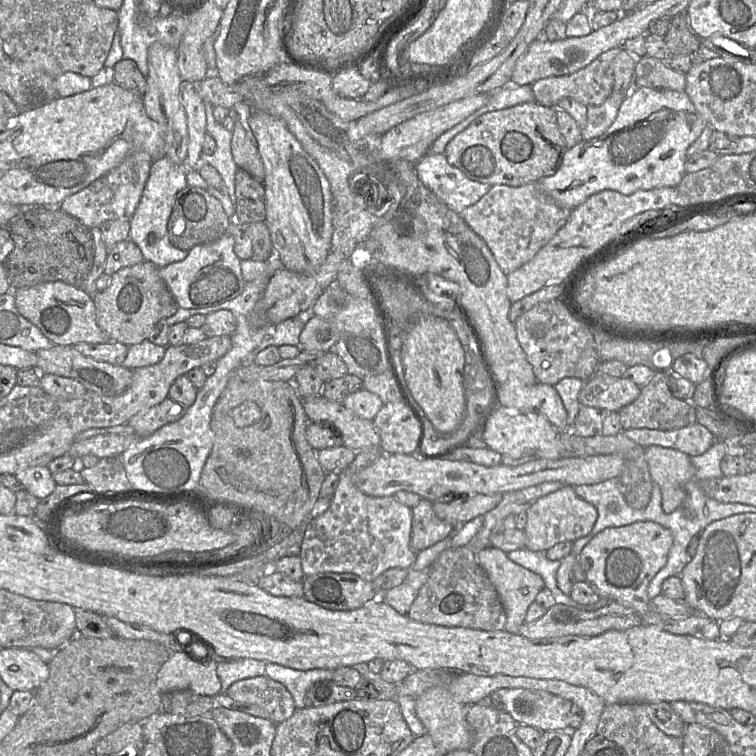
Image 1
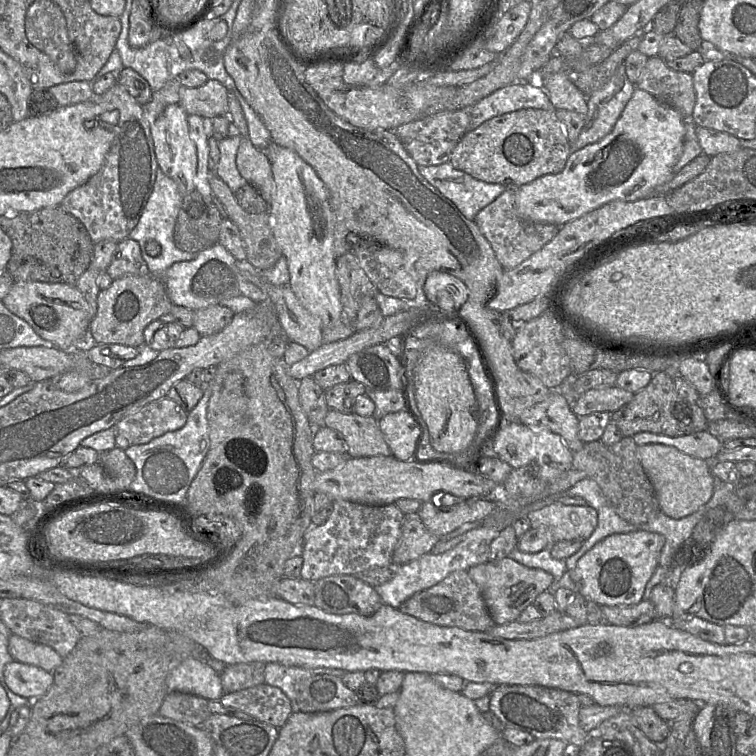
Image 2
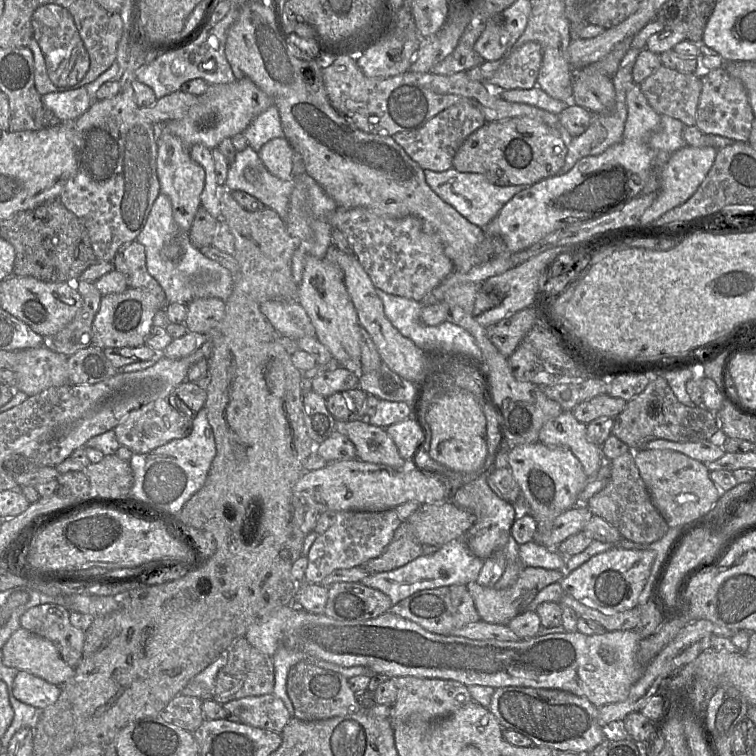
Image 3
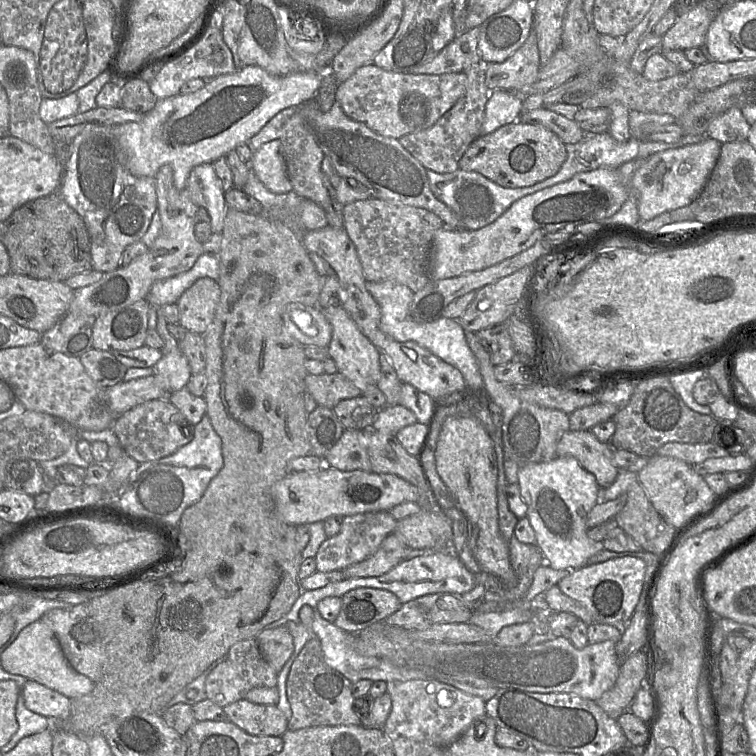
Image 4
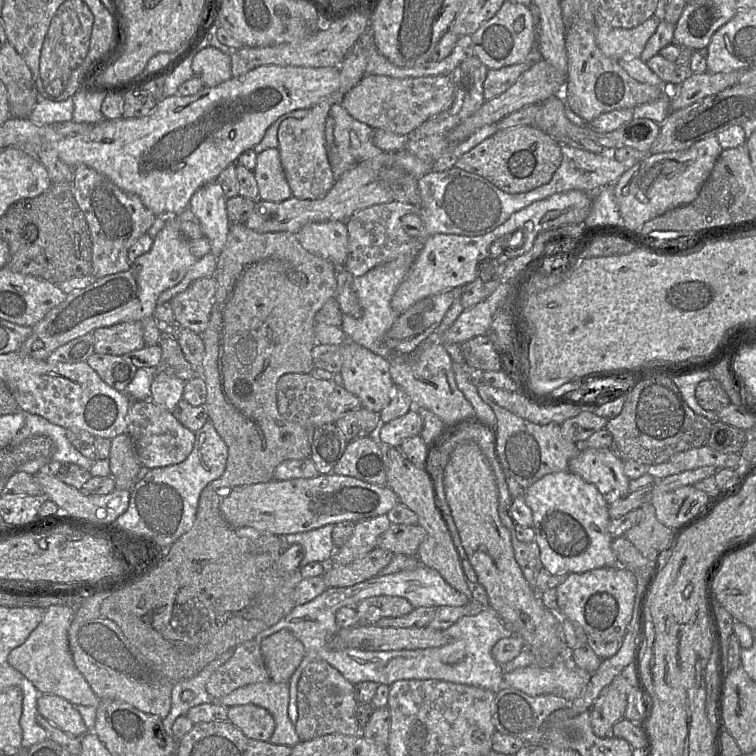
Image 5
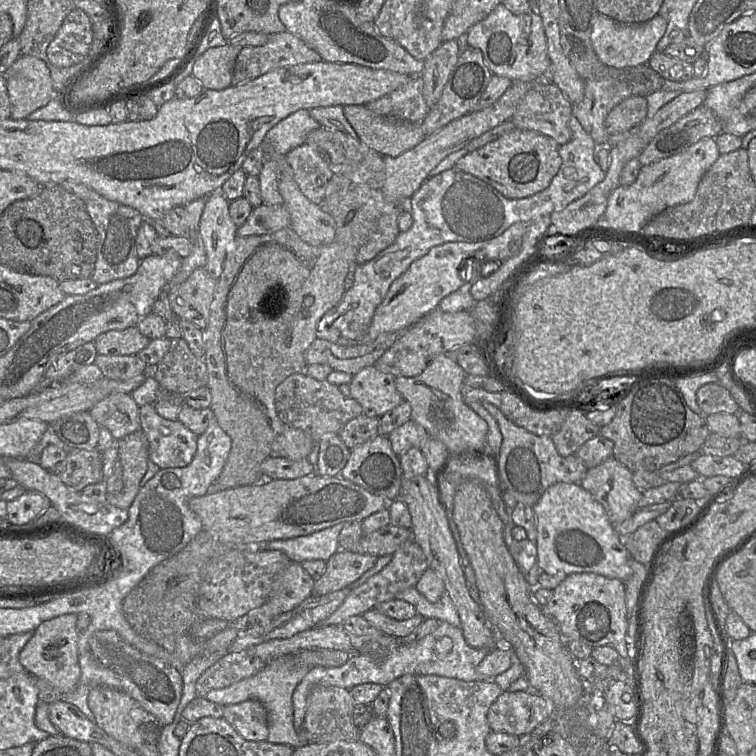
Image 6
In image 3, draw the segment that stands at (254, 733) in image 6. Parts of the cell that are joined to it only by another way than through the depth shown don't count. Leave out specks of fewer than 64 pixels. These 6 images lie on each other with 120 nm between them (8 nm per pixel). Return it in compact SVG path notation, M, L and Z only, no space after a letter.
M273 693L261 696L249 696L232 700L222 705L228 712L238 717L239 722L264 730L281 734L291 716L283 701Z

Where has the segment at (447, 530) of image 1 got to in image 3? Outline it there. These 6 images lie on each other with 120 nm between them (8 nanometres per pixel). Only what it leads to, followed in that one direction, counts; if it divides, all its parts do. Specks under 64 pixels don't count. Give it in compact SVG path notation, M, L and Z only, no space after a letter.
M403 521L384 552L366 562L363 567L369 574L387 572L402 567L423 555L423 545L414 534L408 521Z

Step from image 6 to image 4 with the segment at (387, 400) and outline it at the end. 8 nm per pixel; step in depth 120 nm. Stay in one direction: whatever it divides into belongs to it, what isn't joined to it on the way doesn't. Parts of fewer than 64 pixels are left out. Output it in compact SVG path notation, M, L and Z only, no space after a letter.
M342 305L329 306L321 311L332 327L328 351L338 372L356 385L372 406L376 409L382 409L386 406L386 398L377 387L380 378L380 350L361 332Z

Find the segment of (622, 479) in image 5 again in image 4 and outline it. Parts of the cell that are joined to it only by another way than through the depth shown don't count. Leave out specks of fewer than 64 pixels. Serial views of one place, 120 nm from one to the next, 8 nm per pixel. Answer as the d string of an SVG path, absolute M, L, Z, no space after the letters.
M570 429L563 434L556 448L558 457L576 458L585 470L595 476L600 488L609 487L618 475L613 450L610 443L600 442L590 430Z

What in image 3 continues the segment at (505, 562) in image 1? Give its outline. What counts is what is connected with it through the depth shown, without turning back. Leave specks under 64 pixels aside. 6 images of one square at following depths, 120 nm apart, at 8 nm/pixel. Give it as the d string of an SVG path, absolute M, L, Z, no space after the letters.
M525 566L517 581L506 589L497 590L494 587L485 587L473 581L467 584L470 595L481 620L493 624L508 624L509 621L527 609L538 593L546 586L559 582L564 578L566 571L548 570L541 567Z

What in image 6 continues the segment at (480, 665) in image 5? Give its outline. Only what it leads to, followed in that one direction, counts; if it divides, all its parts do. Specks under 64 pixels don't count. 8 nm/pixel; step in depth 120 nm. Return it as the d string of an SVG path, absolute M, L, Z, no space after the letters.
M441 622L440 625L430 634L411 645L399 645L397 648L391 650L391 653L384 661L375 661L371 656L361 653L352 653L349 660L339 667L322 667L314 666L310 668L303 680L296 686L293 695L292 703L294 707L293 711L293 725L298 732L302 726L304 714L306 711L307 698L311 690L316 686L336 686L350 690L356 685L365 683L375 683L383 687L405 674L416 675L438 675L448 678L455 678L458 680L470 682L470 681L493 681L493 680L480 680L478 673L478 665L490 652L488 649L477 649L467 644L461 627L455 627L447 622Z

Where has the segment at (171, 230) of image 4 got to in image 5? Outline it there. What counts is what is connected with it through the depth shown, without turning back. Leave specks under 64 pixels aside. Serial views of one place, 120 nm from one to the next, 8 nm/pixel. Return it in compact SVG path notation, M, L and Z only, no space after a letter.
M177 217L165 218L164 227L154 237L153 245L147 253L139 256L128 270L98 278L86 288L76 289L69 293L62 303L50 310L32 327L32 334L22 343L18 352L36 360L46 360L58 347L98 328L109 327L121 322L142 322L153 317L157 299L161 293L178 284L197 261L197 258L190 252L188 243L189 240L180 232Z

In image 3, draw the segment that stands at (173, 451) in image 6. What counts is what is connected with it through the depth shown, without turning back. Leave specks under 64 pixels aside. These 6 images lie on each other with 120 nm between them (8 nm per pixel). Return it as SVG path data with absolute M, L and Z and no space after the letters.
M167 397L130 411L113 430L120 445L130 449L132 453L145 454L171 440L186 437L192 430L192 419L176 406L172 406Z

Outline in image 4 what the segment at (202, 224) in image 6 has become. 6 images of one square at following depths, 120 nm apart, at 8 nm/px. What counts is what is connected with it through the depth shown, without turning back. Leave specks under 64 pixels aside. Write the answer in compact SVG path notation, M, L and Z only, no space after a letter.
M213 164L195 166L187 179L186 189L199 208L205 208L210 216L212 233L221 233L227 209L225 191L217 177Z

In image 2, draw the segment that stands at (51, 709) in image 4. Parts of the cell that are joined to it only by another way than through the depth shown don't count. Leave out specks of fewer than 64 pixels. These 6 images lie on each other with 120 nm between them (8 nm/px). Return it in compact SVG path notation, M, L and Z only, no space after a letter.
M15 660L5 665L3 674L10 690L27 699L43 696L53 684L53 673Z

